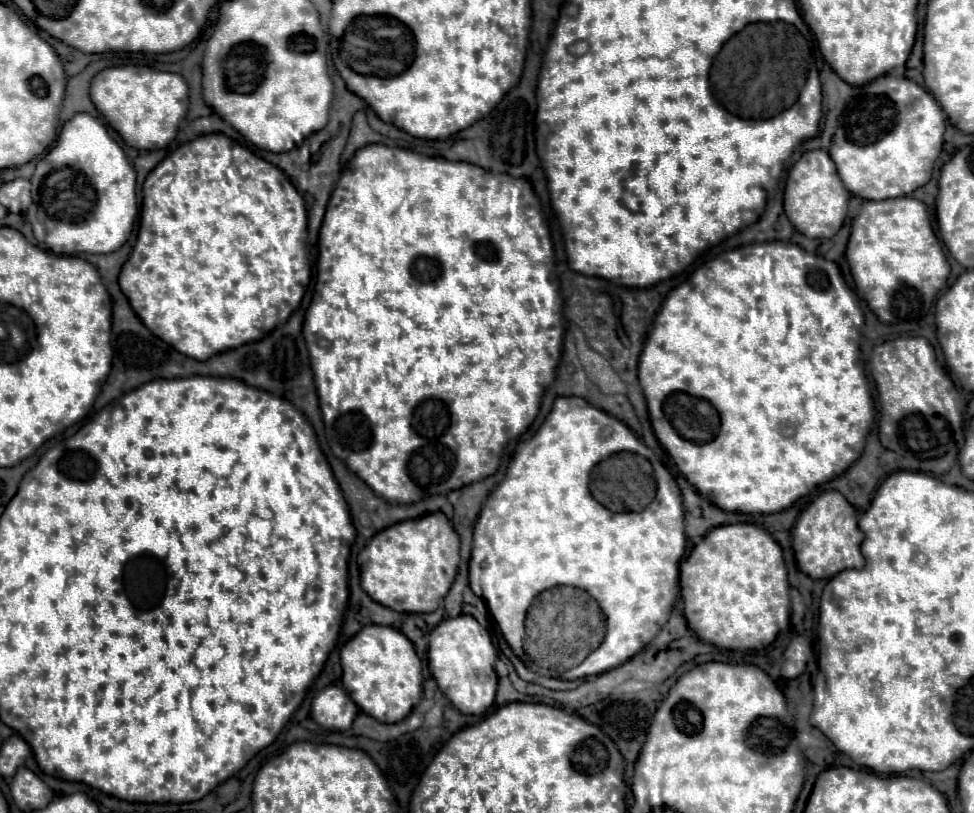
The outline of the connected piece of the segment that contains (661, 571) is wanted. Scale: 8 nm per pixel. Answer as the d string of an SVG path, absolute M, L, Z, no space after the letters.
M578 396L556 398L538 432L518 444L502 484L492 492L494 502L490 494L474 526L470 588L486 602L506 642L524 664L538 665L539 660L548 657L534 658L530 646L526 646L526 618L524 626L522 618L534 594L570 582L570 586L582 586L582 590L590 590L598 598L606 614L604 642L580 666L562 674L554 668L547 669L551 677L576 680L624 664L666 624L680 592L679 566L686 536L676 480L660 470L656 498L642 514L610 514L600 502L594 502L588 490L594 464L622 450L658 462L656 454L622 420Z

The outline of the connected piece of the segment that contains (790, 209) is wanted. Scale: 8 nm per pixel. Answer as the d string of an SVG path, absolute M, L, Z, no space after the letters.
M810 150L800 156L800 160L792 166L786 190L784 190L784 210L788 220L794 224L798 232L802 232L808 238L832 238L848 210L848 198L850 192L842 186L842 180L838 178L836 166L830 160L826 150Z

